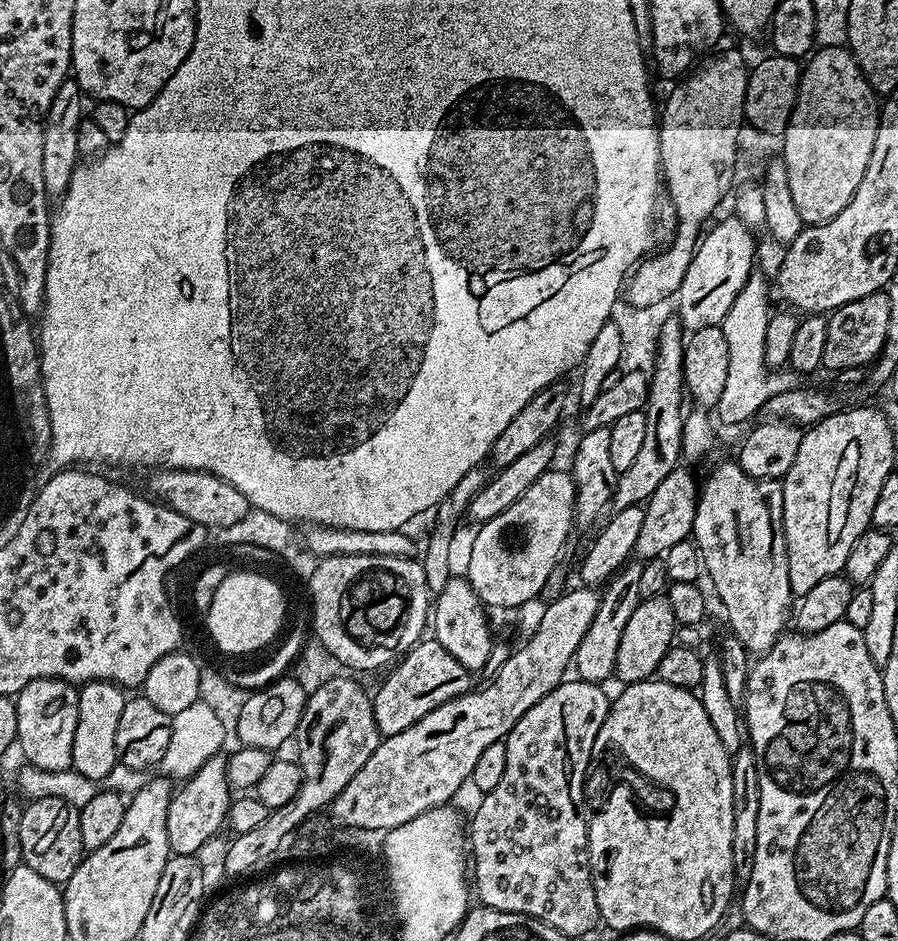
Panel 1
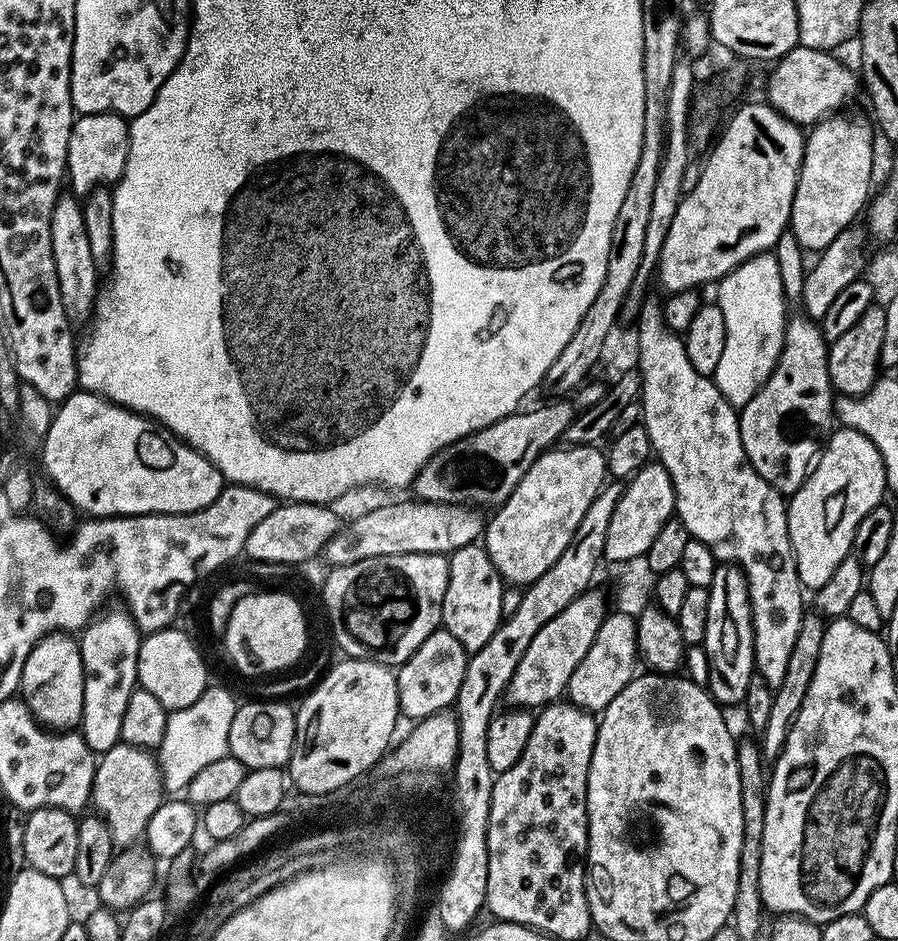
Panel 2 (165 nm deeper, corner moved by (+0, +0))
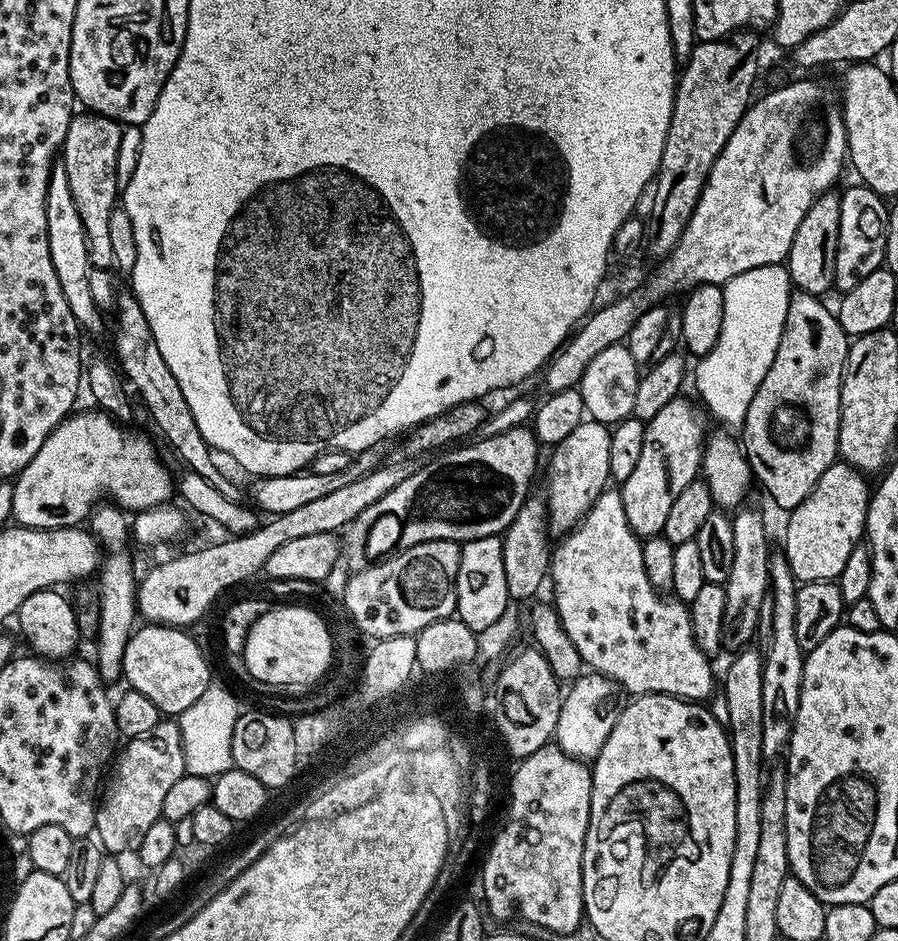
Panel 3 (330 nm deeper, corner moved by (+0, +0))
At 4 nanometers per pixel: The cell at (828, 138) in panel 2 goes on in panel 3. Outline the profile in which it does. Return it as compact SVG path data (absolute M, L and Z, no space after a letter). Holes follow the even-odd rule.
M835 191L822 193L806 210L806 218L798 226L798 234L794 234L794 242L788 251L786 267L789 281L799 291L808 292L811 296L823 297L824 292L832 292L834 278L834 262L838 250L838 222L840 221L840 197Z

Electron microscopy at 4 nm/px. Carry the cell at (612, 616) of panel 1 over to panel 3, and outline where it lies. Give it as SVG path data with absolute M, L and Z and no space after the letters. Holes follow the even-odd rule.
M585 671L577 680L567 685L560 702L558 726L554 743L575 760L595 761L596 755L606 746L606 738L610 738L610 730L614 730L616 719L620 717L622 707L622 689L615 680L600 672Z

